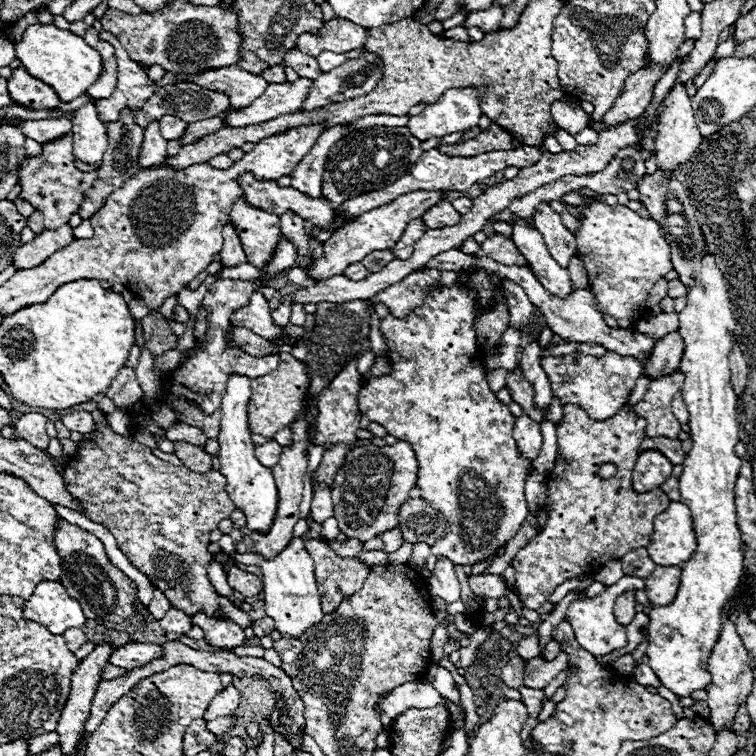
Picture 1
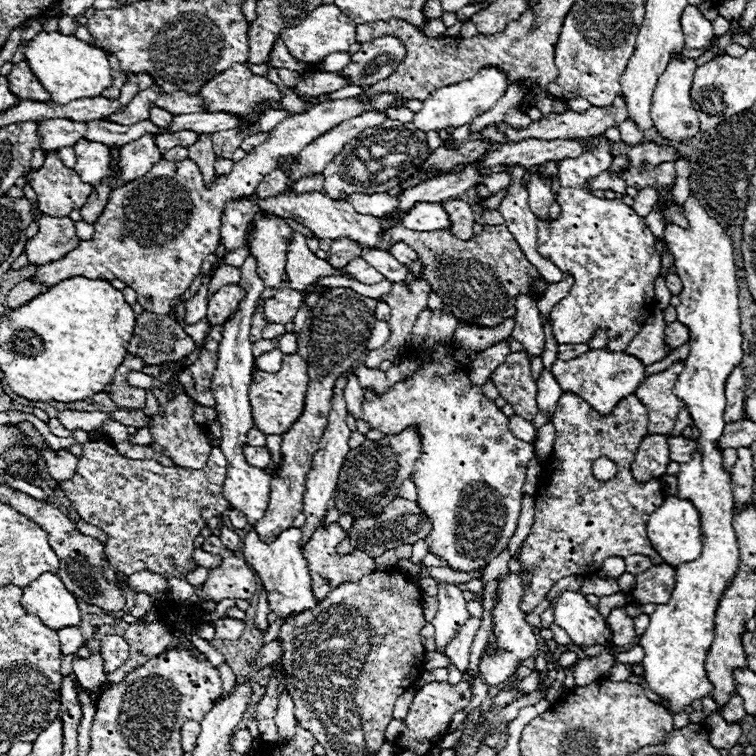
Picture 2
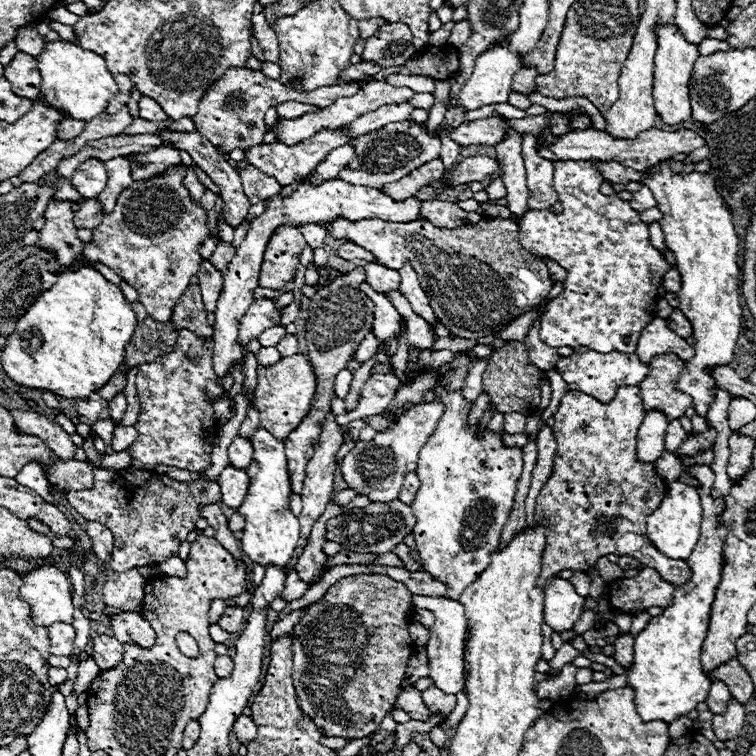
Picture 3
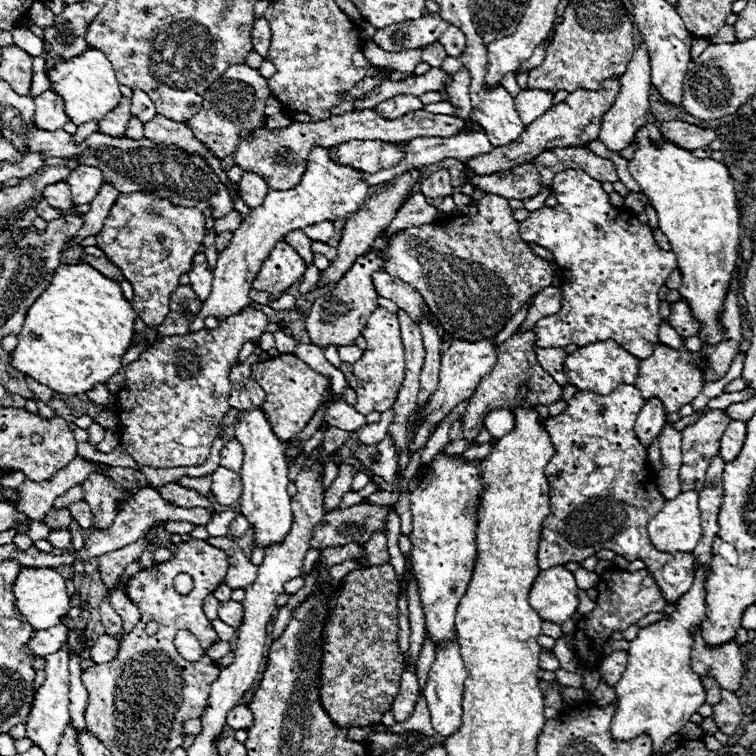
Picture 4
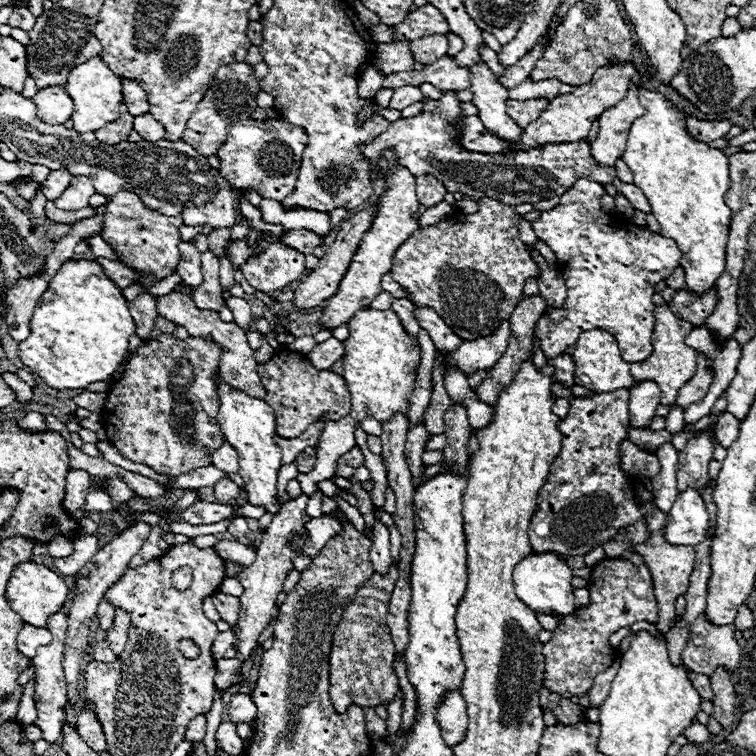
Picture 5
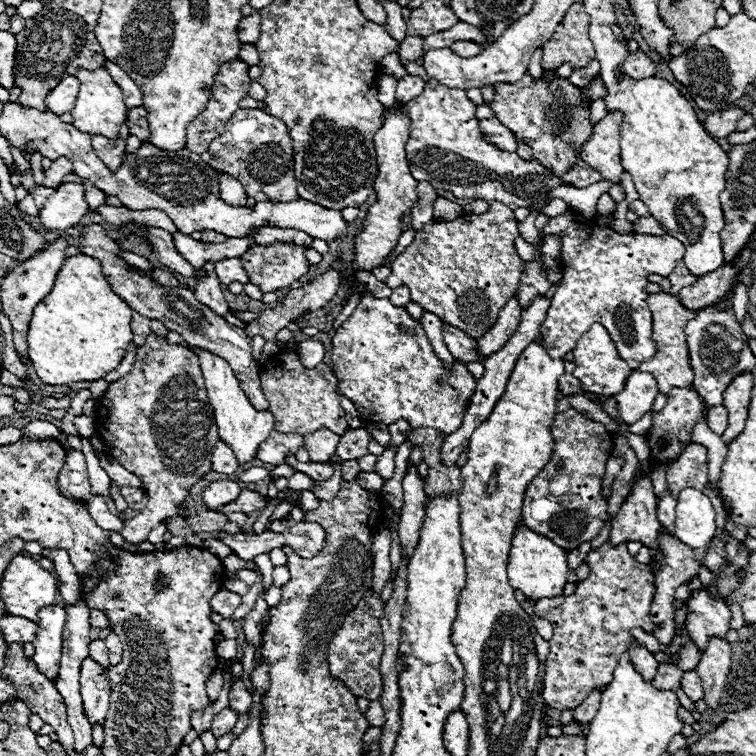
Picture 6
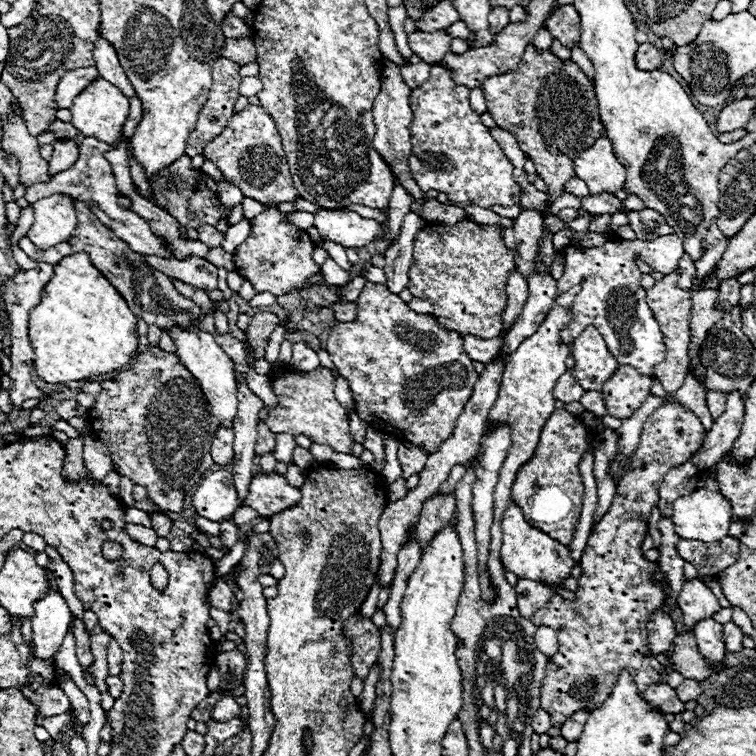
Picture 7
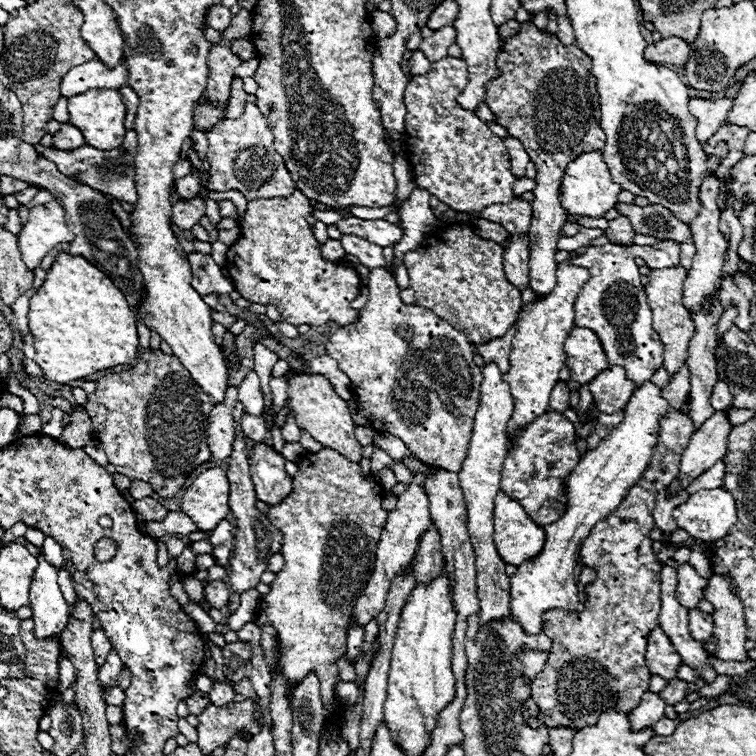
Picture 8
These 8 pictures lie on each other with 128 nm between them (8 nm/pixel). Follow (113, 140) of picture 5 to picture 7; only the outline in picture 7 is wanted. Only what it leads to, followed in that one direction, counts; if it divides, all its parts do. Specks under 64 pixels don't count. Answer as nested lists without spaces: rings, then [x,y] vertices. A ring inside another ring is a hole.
[[[124,136],[118,138],[118,142],[114,146],[108,146],[104,142],[96,142],[96,138],[84,138],[82,146],[80,146],[80,156],[78,160],[64,172],[56,174],[50,182],[42,182],[42,184],[32,184],[30,188],[26,188],[26,194],[24,198],[34,204],[36,200],[40,198],[46,198],[48,194],[54,194],[54,192],[62,192],[62,194],[70,194],[74,198],[80,198],[84,200],[92,212],[100,218],[100,222],[106,222],[108,228],[112,228],[112,232],[118,236],[118,238],[124,238],[132,250],[136,250],[138,254],[142,256],[162,256],[162,258],[168,258],[168,252],[162,248],[160,240],[156,238],[156,234],[150,230],[148,222],[144,222],[144,218],[140,218],[138,214],[134,214],[132,210],[128,208],[122,208],[118,204],[118,190],[116,190],[116,182],[114,182],[114,176],[112,176],[112,168],[110,164],[104,160],[104,152],[116,148],[120,142],[122,142]]]

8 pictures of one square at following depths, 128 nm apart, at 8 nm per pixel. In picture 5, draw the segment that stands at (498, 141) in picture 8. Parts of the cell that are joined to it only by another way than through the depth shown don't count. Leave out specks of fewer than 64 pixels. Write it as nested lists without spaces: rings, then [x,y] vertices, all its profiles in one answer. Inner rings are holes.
[[[448,90],[438,100],[424,100],[422,114],[414,118],[400,118],[390,124],[390,128],[374,138],[368,146],[362,148],[366,158],[372,160],[374,172],[372,180],[380,178],[376,170],[376,162],[384,148],[394,148],[398,156],[398,164],[408,168],[414,176],[420,174],[436,174],[446,186],[448,192],[462,192],[476,200],[480,198],[494,198],[508,206],[518,204],[536,204],[540,200],[548,200],[554,196],[562,196],[578,178],[610,184],[616,178],[614,168],[600,166],[590,156],[588,142],[562,142],[560,146],[544,146],[542,150],[528,150],[520,154],[480,154],[468,152],[460,146],[458,134],[462,130],[460,122],[466,118],[460,110],[460,100],[456,92]]]

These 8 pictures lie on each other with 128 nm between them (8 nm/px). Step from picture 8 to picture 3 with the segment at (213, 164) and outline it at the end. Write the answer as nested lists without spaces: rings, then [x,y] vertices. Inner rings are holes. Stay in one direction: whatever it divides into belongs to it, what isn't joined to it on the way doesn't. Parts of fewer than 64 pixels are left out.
[[[482,118],[472,122],[462,122],[458,128],[448,128],[446,132],[456,144],[488,144],[494,146],[506,136],[506,126],[498,118]],[[336,128],[336,130],[318,130],[312,138],[306,138],[304,142],[298,142],[296,146],[286,146],[286,144],[282,144],[282,142],[278,142],[278,140],[270,142],[270,144],[250,146],[250,148],[244,150],[244,158],[246,158],[254,168],[258,168],[258,170],[266,172],[268,176],[276,178],[276,182],[278,182],[280,186],[288,186],[288,184],[298,182],[300,178],[308,176],[308,174],[316,168],[316,164],[320,164],[320,162],[328,156],[328,152],[330,152],[332,148],[350,144],[350,142],[354,142],[354,140],[356,140],[356,138],[354,138],[354,136],[348,136],[342,128]]]

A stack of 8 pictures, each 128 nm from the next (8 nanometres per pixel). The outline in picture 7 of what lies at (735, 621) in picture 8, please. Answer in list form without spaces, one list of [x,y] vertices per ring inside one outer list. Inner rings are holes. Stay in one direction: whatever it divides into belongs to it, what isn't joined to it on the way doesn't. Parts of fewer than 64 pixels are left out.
[[[734,622],[722,624],[722,630],[724,630],[724,646],[726,646],[726,652],[728,652],[728,654],[740,652],[740,650],[742,650],[744,632],[742,632]]]

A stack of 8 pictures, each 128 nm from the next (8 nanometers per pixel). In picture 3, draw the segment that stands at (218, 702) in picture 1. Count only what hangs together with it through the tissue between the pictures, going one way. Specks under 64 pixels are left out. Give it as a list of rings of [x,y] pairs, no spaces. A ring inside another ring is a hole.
[[[218,656],[218,658],[216,658],[216,674],[218,674],[220,678],[230,676],[230,674],[232,674],[232,666],[234,666],[234,662],[232,662],[230,656]]]

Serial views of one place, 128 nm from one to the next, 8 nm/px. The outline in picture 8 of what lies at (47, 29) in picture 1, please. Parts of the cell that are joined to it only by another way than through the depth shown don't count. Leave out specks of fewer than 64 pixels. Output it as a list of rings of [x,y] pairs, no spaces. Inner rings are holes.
[[[88,90],[88,92],[76,94],[68,100],[68,114],[70,114],[70,122],[84,134],[86,144],[90,144],[94,148],[114,150],[124,142],[126,106],[120,100],[118,90]]]

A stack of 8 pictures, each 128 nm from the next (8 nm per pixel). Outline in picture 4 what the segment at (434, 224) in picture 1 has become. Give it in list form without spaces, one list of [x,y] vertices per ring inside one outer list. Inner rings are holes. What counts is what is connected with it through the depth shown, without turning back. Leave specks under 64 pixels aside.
[[[314,146],[310,150],[308,166],[304,170],[300,184],[296,184],[296,188],[292,190],[268,192],[264,196],[262,206],[250,210],[244,224],[238,230],[234,230],[232,242],[218,254],[212,294],[208,296],[208,300],[202,302],[200,312],[190,320],[190,332],[204,328],[206,316],[218,316],[220,320],[224,320],[252,302],[248,298],[248,292],[252,288],[256,272],[260,270],[262,262],[268,258],[274,244],[280,242],[284,234],[288,234],[290,230],[306,228],[310,224],[318,224],[322,220],[346,218],[348,214],[360,210],[362,202],[368,196],[368,184],[362,180],[362,172],[352,166],[342,166],[334,162],[330,158],[330,152],[332,148]]]

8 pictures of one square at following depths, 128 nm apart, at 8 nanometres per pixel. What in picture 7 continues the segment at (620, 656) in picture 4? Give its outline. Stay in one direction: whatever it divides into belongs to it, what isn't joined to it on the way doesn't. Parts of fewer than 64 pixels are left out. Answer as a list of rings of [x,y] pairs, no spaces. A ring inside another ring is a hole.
[[[584,710],[572,714],[572,718],[568,718],[568,722],[564,722],[564,724],[560,726],[560,736],[562,736],[566,742],[576,742],[576,738],[580,736],[586,720],[588,720],[588,712],[584,712]]]

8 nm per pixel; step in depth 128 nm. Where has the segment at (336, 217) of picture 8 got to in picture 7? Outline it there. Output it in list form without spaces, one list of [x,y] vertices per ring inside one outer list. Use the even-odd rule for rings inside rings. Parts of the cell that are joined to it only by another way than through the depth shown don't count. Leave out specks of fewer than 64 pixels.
[[[304,211],[294,212],[289,216],[288,221],[302,230],[307,230],[314,223],[314,215]]]

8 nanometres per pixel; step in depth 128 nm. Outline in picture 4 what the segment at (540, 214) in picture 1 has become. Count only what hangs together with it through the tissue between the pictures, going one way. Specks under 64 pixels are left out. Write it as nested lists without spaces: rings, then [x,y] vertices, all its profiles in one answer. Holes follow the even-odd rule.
[[[520,90],[514,102],[522,122],[532,124],[542,112],[546,112],[552,106],[552,98],[554,94],[546,90]],[[542,188],[540,190],[540,194],[536,196],[536,198],[528,198],[528,200],[524,200],[524,208],[526,210],[538,210],[538,208],[544,208],[544,200],[548,198],[548,194],[550,194],[552,190],[548,190],[548,188]]]

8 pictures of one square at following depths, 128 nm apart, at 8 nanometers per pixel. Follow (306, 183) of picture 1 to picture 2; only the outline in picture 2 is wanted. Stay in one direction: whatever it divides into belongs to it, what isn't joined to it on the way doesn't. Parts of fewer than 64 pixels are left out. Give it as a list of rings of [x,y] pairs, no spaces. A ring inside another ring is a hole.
[[[372,110],[372,112],[364,112],[356,118],[350,118],[350,120],[342,122],[340,126],[328,130],[328,134],[322,134],[320,138],[316,138],[316,142],[308,144],[300,152],[298,164],[290,172],[290,180],[296,182],[300,176],[312,176],[312,174],[322,172],[324,166],[328,162],[332,162],[332,158],[336,154],[340,154],[342,146],[346,142],[350,142],[352,138],[356,138],[356,134],[360,134],[360,130],[366,130],[368,126],[380,126],[386,120],[388,120],[386,114]]]

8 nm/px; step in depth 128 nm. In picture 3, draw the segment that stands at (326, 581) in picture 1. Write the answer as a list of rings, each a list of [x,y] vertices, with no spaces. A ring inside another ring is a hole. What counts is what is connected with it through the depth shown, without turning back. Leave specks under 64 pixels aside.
[[[330,502],[324,510],[324,514],[316,520],[316,524],[312,526],[308,544],[302,552],[302,556],[298,558],[298,564],[294,566],[294,570],[300,574],[300,578],[304,578],[304,582],[312,582],[318,574],[318,570],[324,566],[326,556],[322,554],[322,546],[326,542],[324,532],[326,532],[326,522],[334,516],[338,516],[342,512],[342,506],[338,506],[336,502]]]

